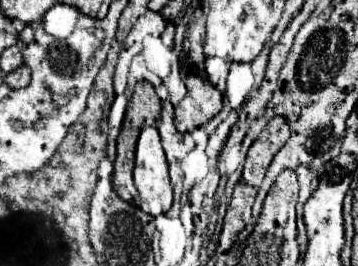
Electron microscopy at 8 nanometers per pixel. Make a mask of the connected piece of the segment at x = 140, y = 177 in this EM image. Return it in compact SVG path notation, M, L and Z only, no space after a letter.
M144 128L136 148L134 184L140 194L140 208L150 216L160 216L172 206L172 182L166 156L156 128Z

